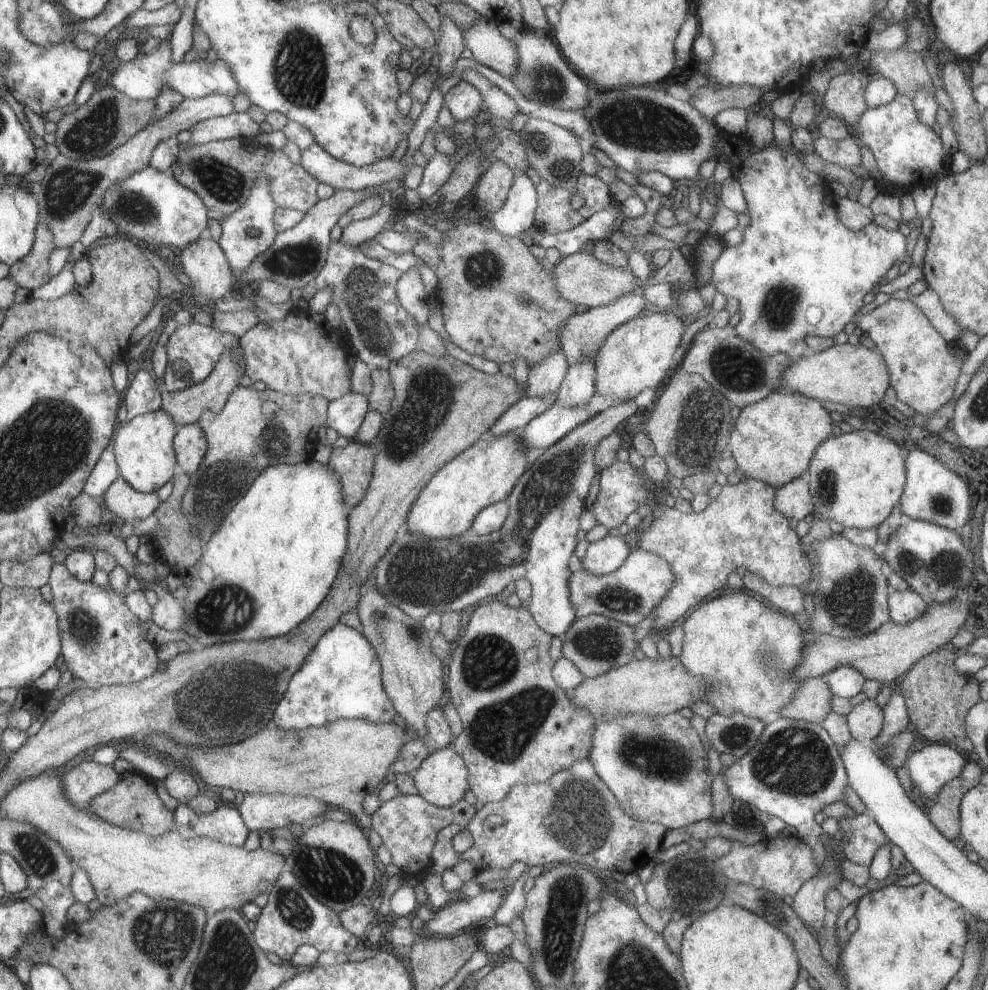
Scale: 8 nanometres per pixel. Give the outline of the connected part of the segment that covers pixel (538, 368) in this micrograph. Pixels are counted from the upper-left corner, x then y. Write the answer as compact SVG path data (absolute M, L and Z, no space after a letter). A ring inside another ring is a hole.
M562 348L552 353L529 371L528 395L536 397L558 394L568 367Z

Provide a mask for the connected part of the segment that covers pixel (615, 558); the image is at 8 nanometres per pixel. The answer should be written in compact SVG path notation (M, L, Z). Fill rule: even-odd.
M606 535L602 540L590 543L578 566L598 576L618 570L629 557L632 545L627 545L622 536Z

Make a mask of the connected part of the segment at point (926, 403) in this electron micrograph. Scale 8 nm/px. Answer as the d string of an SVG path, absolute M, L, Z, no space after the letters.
M910 298L890 299L865 315L859 312L856 321L882 355L888 367L889 386L896 391L897 400L928 417L953 400L954 387L967 352L963 357L955 358L951 354L953 344L946 342Z

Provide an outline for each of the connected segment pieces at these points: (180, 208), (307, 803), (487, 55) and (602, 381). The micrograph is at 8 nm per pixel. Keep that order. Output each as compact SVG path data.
M150 164L142 171L135 172L120 183L114 183L108 188L104 196L102 210L108 215L118 227L118 230L138 242L146 244L158 244L159 246L177 246L183 248L187 244L195 243L198 239L208 236L209 214L207 205L192 190L180 184L172 172L156 170Z
M244 794L242 803L237 807L247 829L271 831L280 827L290 827L292 823L301 824L328 811L327 804L310 797L290 795Z
M479 16L472 28L462 31L465 46L473 52L477 63L514 79L519 71L517 46L515 41L502 36L497 25L496 21Z
M644 313L616 327L595 356L595 392L612 405L634 401L644 388L658 386L672 366L682 332L682 324L667 313Z

